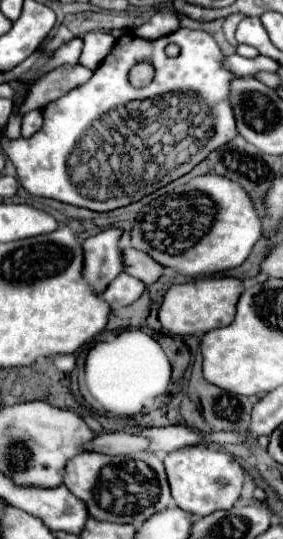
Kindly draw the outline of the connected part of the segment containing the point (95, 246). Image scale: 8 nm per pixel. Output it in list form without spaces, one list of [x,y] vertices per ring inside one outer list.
[[[102,230],[82,244],[84,250],[84,280],[102,294],[106,286],[122,272],[122,256],[118,250],[120,230]]]

